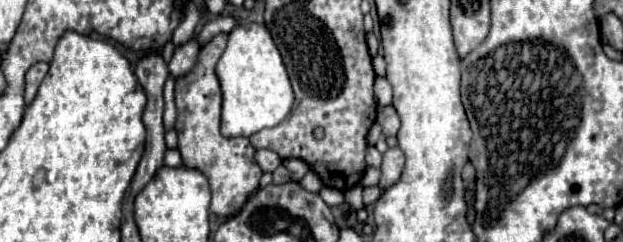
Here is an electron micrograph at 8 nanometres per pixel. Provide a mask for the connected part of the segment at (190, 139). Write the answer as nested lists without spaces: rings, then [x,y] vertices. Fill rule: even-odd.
[[[219,33],[199,51],[195,67],[175,81],[175,103],[177,123],[175,131],[179,137],[179,153],[187,169],[201,171],[211,187],[211,211],[217,215],[235,215],[251,193],[259,187],[261,167],[257,165],[255,149],[247,137],[225,137],[219,131],[221,123],[221,85],[215,75],[215,65],[225,51],[227,33]]]

